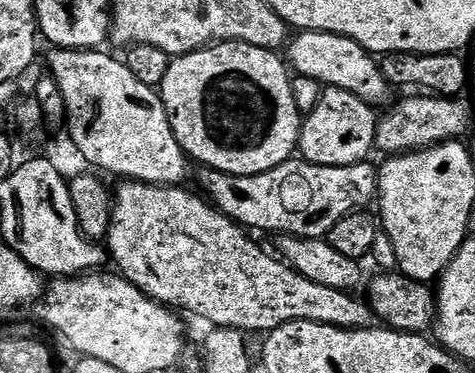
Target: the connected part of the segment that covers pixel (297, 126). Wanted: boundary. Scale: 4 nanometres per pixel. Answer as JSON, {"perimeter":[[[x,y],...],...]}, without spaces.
{"perimeter":[[[216,43],[208,47],[202,47],[200,50],[187,55],[179,55],[171,62],[168,77],[164,77],[160,94],[162,103],[166,106],[172,129],[178,138],[178,143],[191,160],[199,159],[197,162],[201,166],[220,169],[224,173],[255,175],[256,173],[264,173],[268,169],[276,169],[276,165],[286,163],[297,152],[298,138],[302,132],[304,116],[302,112],[296,109],[296,97],[292,97],[292,75],[288,70],[287,60],[283,56],[281,59],[280,56],[281,54],[278,51],[260,49],[256,45],[248,45],[247,43]]]}

